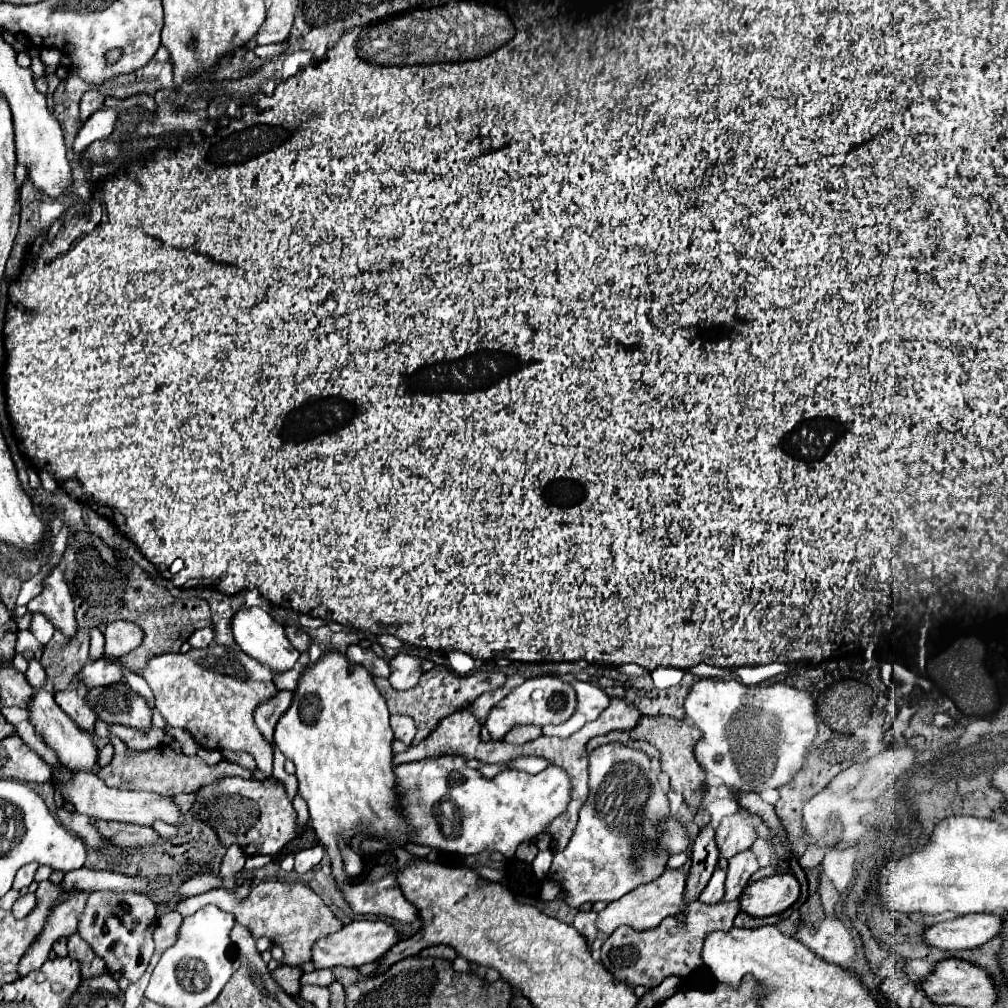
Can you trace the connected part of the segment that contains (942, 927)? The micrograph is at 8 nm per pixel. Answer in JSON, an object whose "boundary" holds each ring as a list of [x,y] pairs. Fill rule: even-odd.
{"boundary":[[[993,913],[961,915],[957,919],[931,925],[923,937],[929,945],[947,951],[973,949],[997,937],[1003,929],[1003,923],[1005,917]]]}

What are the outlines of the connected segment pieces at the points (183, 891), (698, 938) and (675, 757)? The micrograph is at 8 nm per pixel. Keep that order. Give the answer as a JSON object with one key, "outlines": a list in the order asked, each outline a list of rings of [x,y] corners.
{"outlines":[[[[207,873],[186,881],[183,883],[183,887],[179,888],[178,892],[180,896],[191,897],[219,888],[221,885],[222,878],[220,876]]],[[[741,895],[733,903],[713,903],[703,905],[701,901],[693,901],[683,911],[683,921],[677,917],[667,917],[657,929],[635,931],[631,927],[615,929],[601,947],[601,963],[621,981],[627,981],[631,987],[657,987],[665,977],[677,975],[687,977],[691,971],[701,967],[701,943],[709,931],[729,931],[733,927],[733,919],[739,913]]],[[[645,715],[643,719],[639,719],[639,725],[635,729],[611,731],[607,735],[593,737],[587,743],[587,751],[591,753],[595,747],[609,743],[609,741],[619,741],[619,743],[625,743],[629,747],[643,749],[651,759],[657,759],[661,765],[661,771],[669,775],[671,789],[685,795],[685,801],[689,803],[689,807],[697,809],[699,799],[693,797],[693,791],[701,791],[705,785],[705,771],[701,769],[701,765],[697,763],[697,759],[693,755],[693,745],[697,739],[701,739],[701,731],[695,727],[695,723],[689,717],[681,721],[681,719],[673,719],[673,717],[647,717]]]]}

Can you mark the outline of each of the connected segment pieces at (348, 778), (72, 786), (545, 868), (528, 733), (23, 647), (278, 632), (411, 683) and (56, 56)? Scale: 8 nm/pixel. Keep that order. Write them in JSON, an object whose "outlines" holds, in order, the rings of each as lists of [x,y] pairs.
{"outlines":[[[[327,649],[317,661],[309,663],[303,673],[299,675],[297,689],[293,691],[293,703],[291,707],[281,715],[281,721],[275,725],[273,735],[277,747],[285,753],[287,759],[291,759],[297,767],[297,779],[299,779],[299,793],[309,805],[311,813],[311,827],[315,829],[317,837],[325,845],[325,856],[331,861],[331,874],[335,881],[345,889],[343,897],[351,905],[355,913],[365,915],[385,915],[399,919],[403,923],[411,923],[417,919],[417,909],[403,897],[395,875],[387,873],[379,881],[367,883],[365,879],[361,883],[351,883],[353,879],[343,867],[341,853],[337,849],[337,833],[345,833],[345,841],[349,841],[355,833],[367,831],[379,837],[387,837],[389,847],[399,847],[409,843],[409,827],[401,823],[401,817],[397,813],[397,795],[395,795],[395,775],[393,775],[393,731],[389,725],[389,711],[385,705],[385,699],[377,691],[373,677],[363,667],[353,667],[345,653],[339,653],[335,649]]],[[[75,773],[69,783],[57,783],[63,791],[63,797],[75,805],[75,811],[89,815],[91,819],[103,821],[123,821],[135,825],[153,825],[155,821],[163,821],[167,825],[179,827],[185,821],[181,807],[173,801],[173,797],[163,797],[157,793],[147,791],[123,791],[107,787],[97,775],[93,773]]],[[[550,849],[539,851],[531,864],[532,870],[538,879],[545,879],[551,866],[552,858],[553,853]]],[[[521,725],[521,727],[511,727],[511,731],[505,735],[505,741],[521,745],[521,743],[537,739],[539,735],[541,735],[541,727],[537,727],[537,725]]],[[[23,629],[19,631],[17,635],[17,645],[15,649],[25,657],[25,659],[31,659],[31,657],[41,657],[41,651],[43,651],[43,645],[39,645],[39,641],[33,637],[33,633],[29,629]]],[[[243,605],[241,609],[237,609],[233,613],[233,617],[231,617],[231,631],[233,631],[233,637],[235,637],[237,645],[241,647],[241,651],[245,651],[247,655],[251,655],[253,659],[257,659],[261,663],[267,663],[275,671],[291,669],[295,665],[297,657],[299,657],[299,651],[293,649],[291,643],[287,641],[283,625],[275,623],[275,619],[267,611],[263,611],[259,607],[247,609]]],[[[397,653],[391,661],[391,677],[389,683],[393,685],[393,689],[405,691],[415,687],[415,683],[419,683],[423,671],[421,671],[421,663],[423,659],[415,653]]],[[[43,48],[40,53],[40,58],[46,67],[46,74],[53,73],[60,66],[62,51],[57,48]]]]}

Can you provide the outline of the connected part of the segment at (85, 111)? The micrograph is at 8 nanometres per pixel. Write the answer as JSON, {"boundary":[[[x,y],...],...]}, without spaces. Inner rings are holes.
{"boundary":[[[97,89],[87,91],[87,93],[83,95],[81,103],[79,103],[79,107],[81,107],[81,113],[79,113],[81,123],[85,123],[85,121],[91,117],[91,113],[95,113],[97,109],[101,109],[101,107],[103,107],[103,101],[105,101],[105,95],[99,93]]]}

